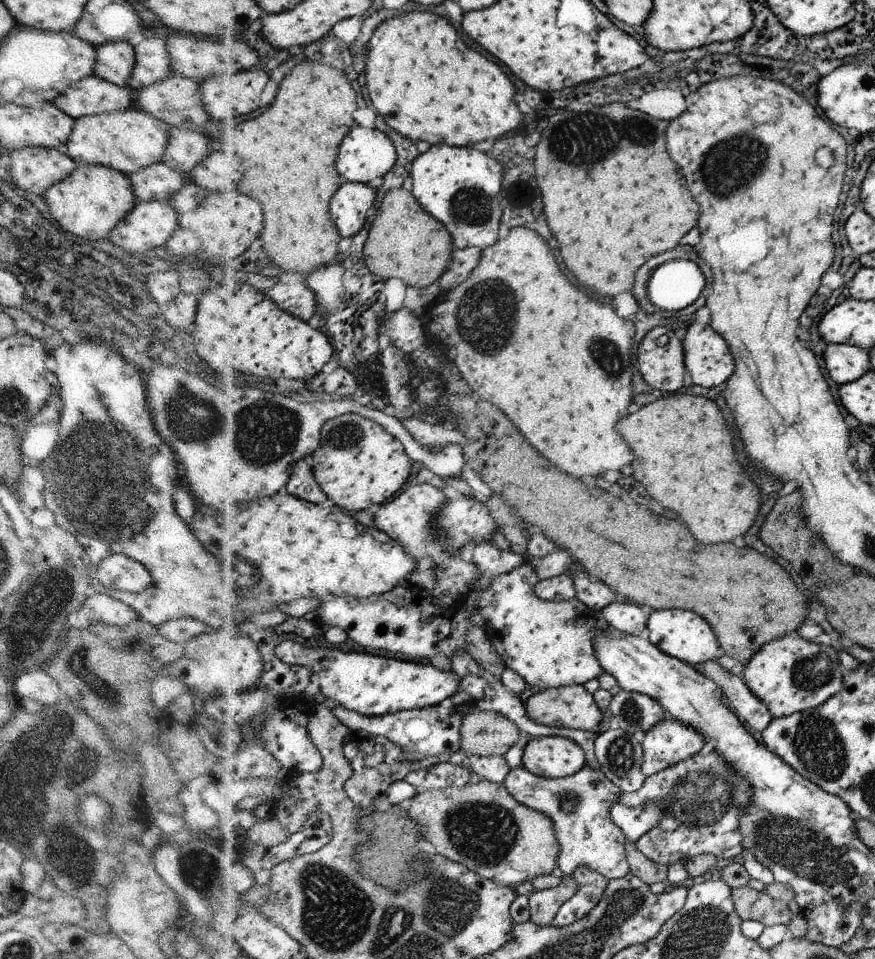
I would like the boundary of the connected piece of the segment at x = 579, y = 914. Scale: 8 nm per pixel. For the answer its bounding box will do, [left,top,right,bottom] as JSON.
[552,866,608,927]

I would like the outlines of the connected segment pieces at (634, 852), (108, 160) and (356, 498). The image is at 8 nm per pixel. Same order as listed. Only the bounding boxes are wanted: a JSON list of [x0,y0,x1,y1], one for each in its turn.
[[624,838,668,886],[63,108,171,176],[311,413,418,514]]

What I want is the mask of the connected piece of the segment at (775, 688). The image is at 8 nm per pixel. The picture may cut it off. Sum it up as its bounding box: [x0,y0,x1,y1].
[742,635,845,718]

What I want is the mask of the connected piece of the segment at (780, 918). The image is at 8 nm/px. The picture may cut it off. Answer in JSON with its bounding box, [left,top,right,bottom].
[732,886,794,928]

